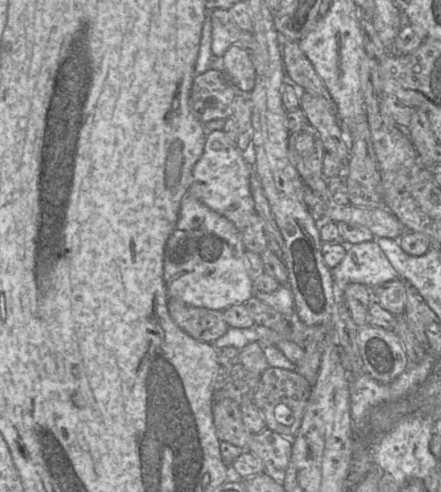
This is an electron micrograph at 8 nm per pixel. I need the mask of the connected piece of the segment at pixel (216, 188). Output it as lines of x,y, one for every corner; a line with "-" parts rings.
222,130
208,133
204,152
193,167
193,180
187,194
226,217
239,230
248,226
250,218
256,214
250,189
253,166
244,158
244,153
245,150
239,150

